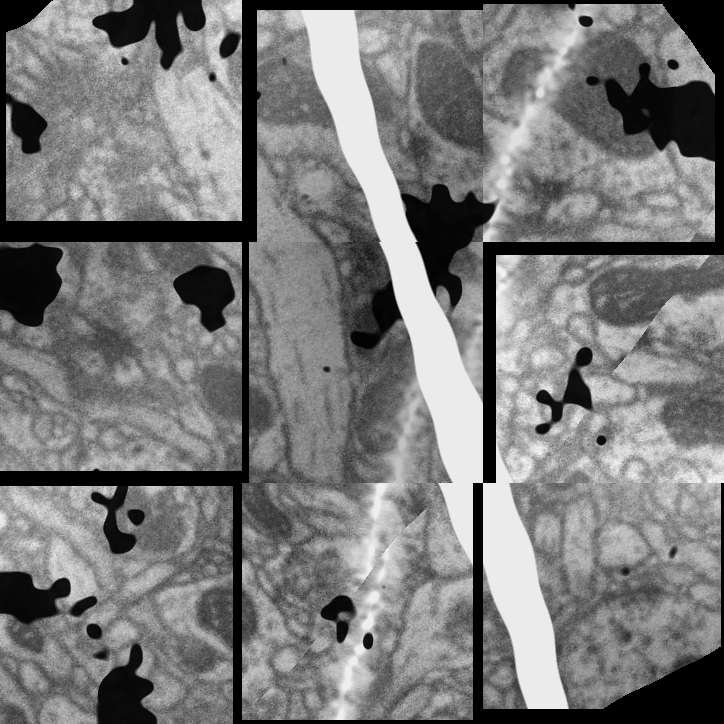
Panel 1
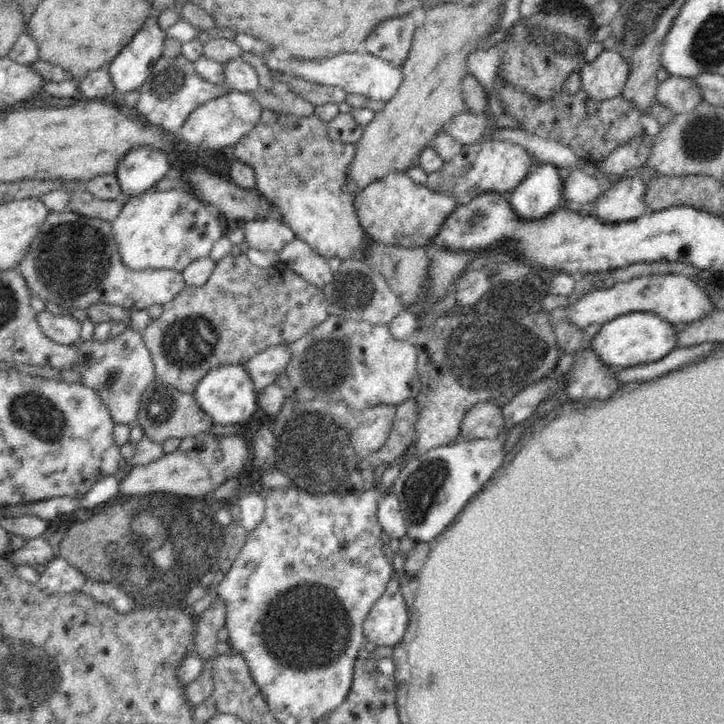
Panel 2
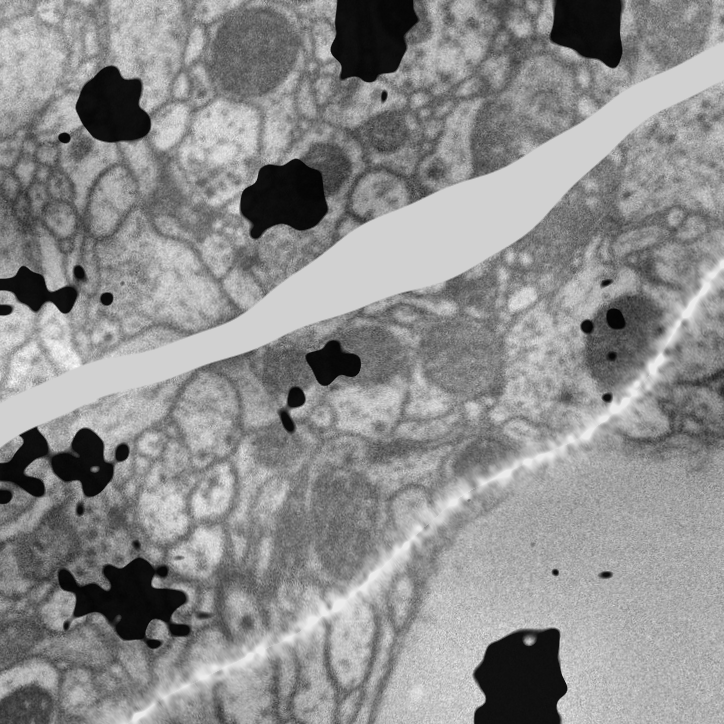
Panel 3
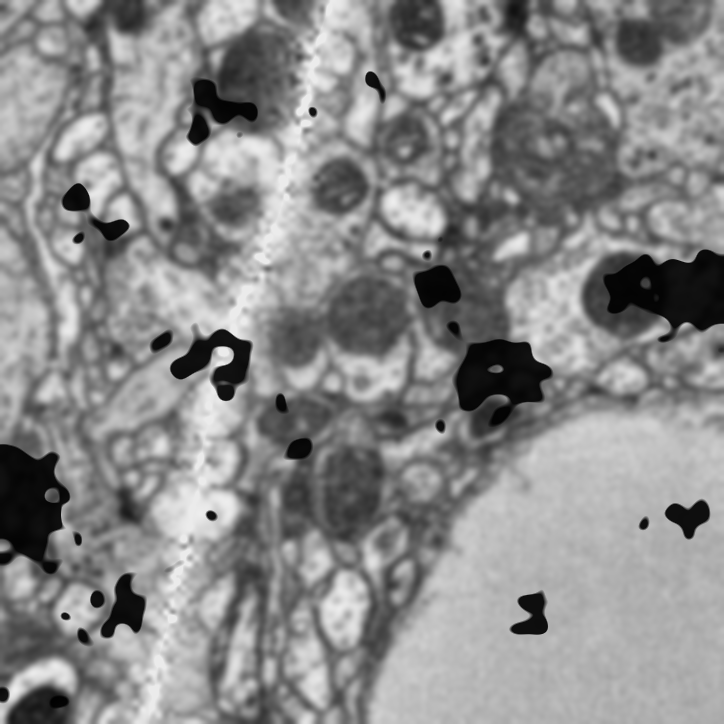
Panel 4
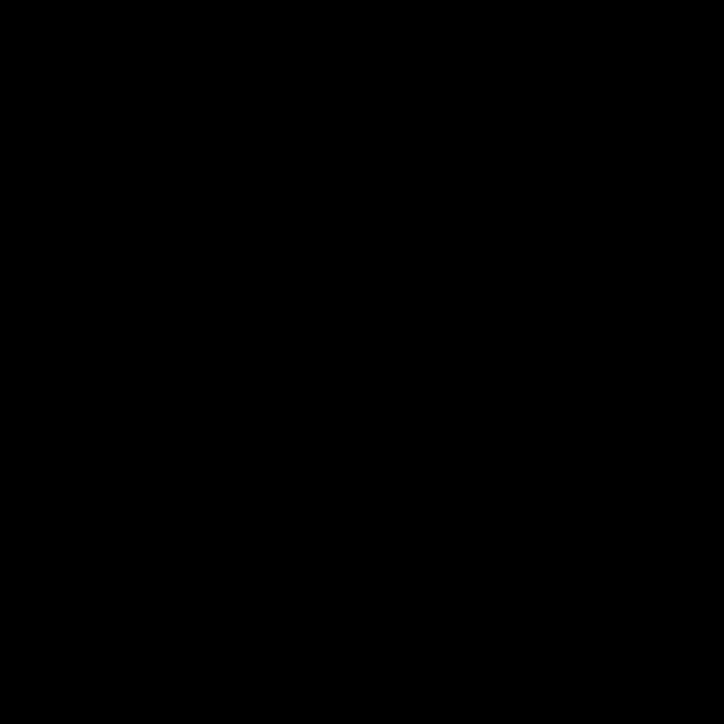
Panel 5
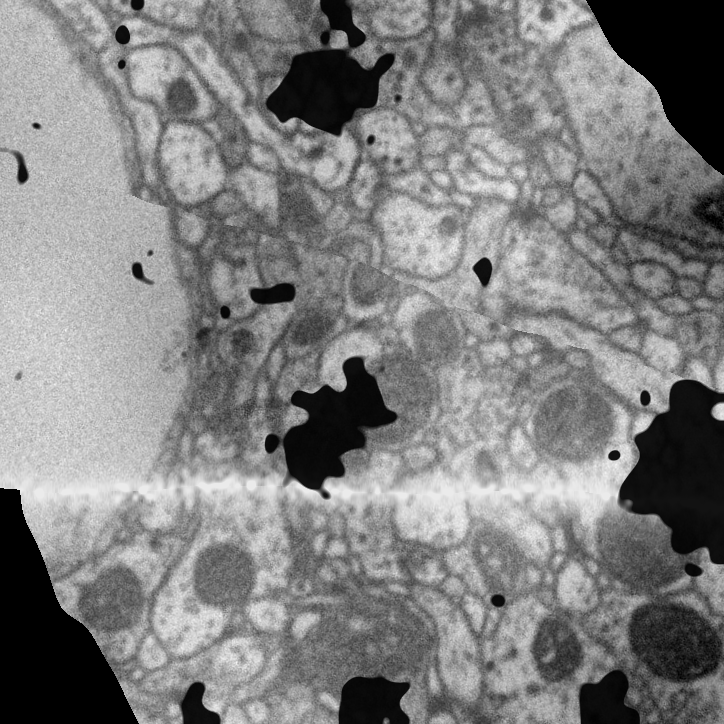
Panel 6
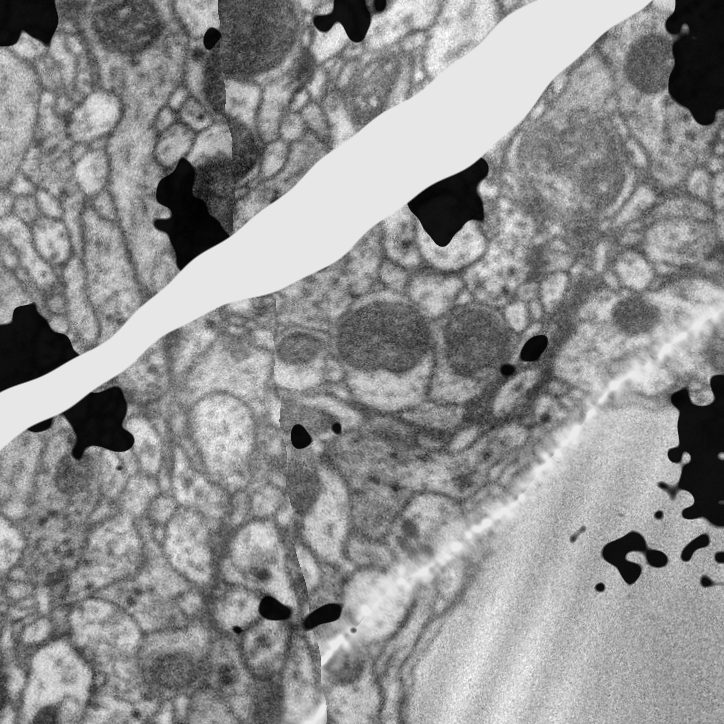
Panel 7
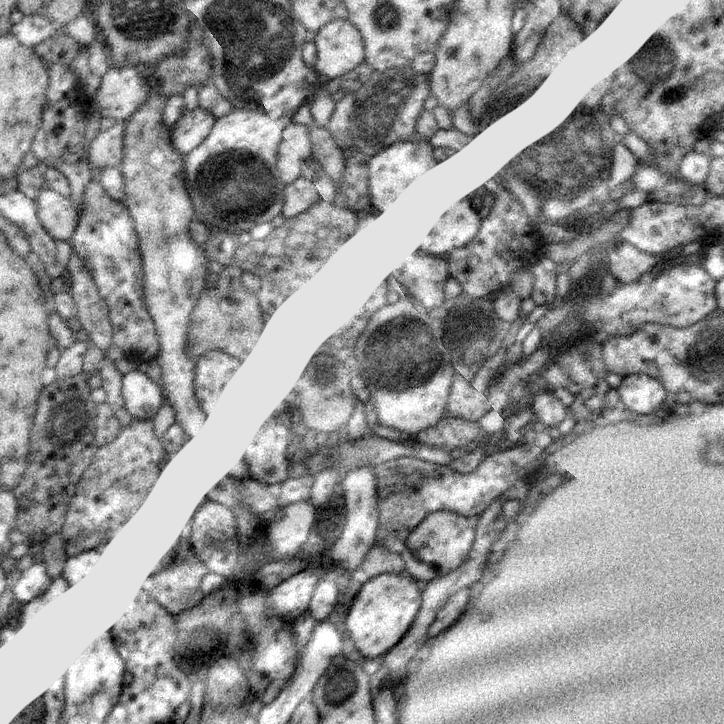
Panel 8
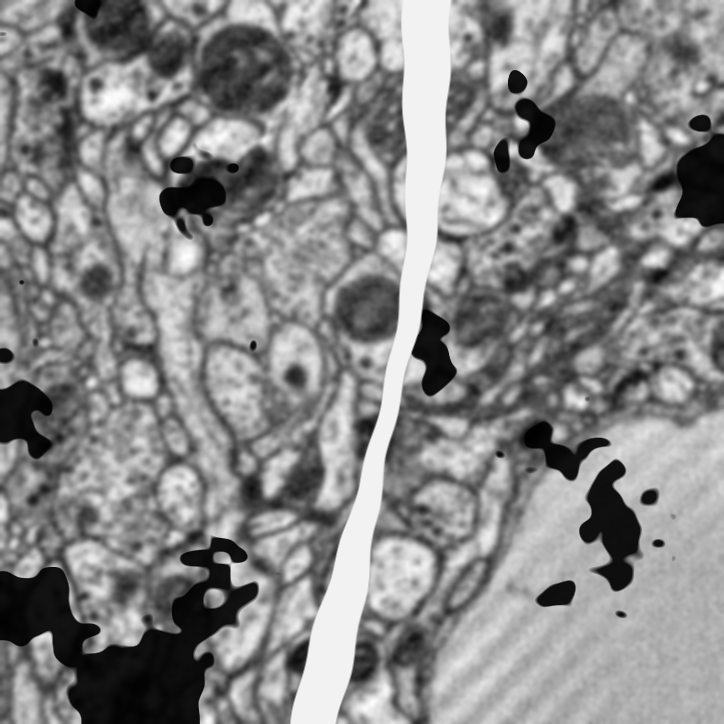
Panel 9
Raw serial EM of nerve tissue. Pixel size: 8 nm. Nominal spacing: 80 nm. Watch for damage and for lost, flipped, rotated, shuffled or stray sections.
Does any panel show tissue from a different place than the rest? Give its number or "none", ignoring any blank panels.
1

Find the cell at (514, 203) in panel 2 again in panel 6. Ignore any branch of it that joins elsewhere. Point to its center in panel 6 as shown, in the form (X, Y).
(327, 159)

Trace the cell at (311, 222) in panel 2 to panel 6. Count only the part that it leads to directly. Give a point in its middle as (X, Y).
(538, 272)

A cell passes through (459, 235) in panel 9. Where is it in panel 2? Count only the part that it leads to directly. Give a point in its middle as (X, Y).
(228, 394)

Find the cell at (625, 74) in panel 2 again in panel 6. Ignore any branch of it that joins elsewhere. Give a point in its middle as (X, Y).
(398, 8)

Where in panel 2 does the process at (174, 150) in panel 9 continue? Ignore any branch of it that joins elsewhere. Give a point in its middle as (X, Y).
(141, 169)

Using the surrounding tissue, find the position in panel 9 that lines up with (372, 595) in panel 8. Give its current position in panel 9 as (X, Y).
(379, 564)

